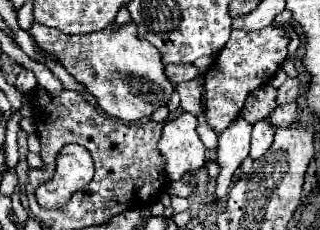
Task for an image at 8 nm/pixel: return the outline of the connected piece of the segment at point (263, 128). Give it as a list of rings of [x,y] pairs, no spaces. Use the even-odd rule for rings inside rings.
[[[260,119],[258,123],[254,123],[252,147],[250,147],[252,159],[260,159],[268,151],[268,147],[272,145],[272,139],[274,139],[274,131],[276,131],[276,127],[272,127],[270,119]]]

